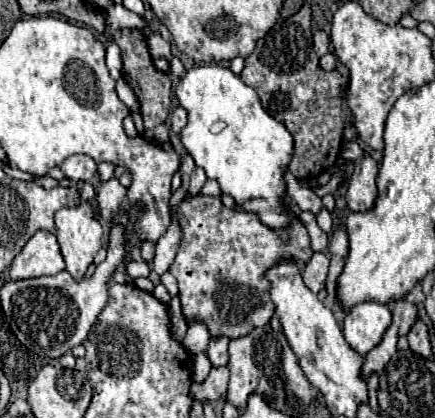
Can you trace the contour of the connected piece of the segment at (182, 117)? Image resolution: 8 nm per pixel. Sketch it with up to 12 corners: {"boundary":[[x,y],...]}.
{"boundary":[[177,106],[169,120],[171,130],[181,132],[187,124],[187,112]]}

